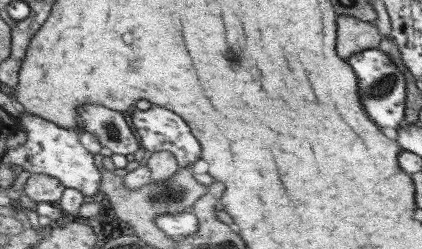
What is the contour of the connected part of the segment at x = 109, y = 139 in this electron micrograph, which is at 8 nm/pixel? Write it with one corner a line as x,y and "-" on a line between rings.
90,105
78,108
82,118
80,131
88,131
98,137
98,141
112,153
118,155
134,155
142,149
138,137
130,129
126,117
120,111
106,107

